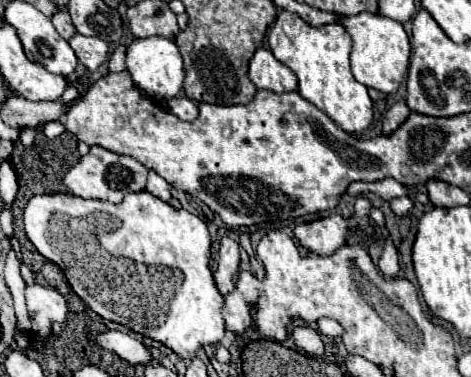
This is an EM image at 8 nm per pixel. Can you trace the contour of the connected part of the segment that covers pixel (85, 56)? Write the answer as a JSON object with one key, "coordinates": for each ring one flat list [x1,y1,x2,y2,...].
{"coordinates":[[76,33,70,39,70,47,74,49,80,63,86,65,88,71,96,71,108,59,108,43,98,37,84,37]]}

